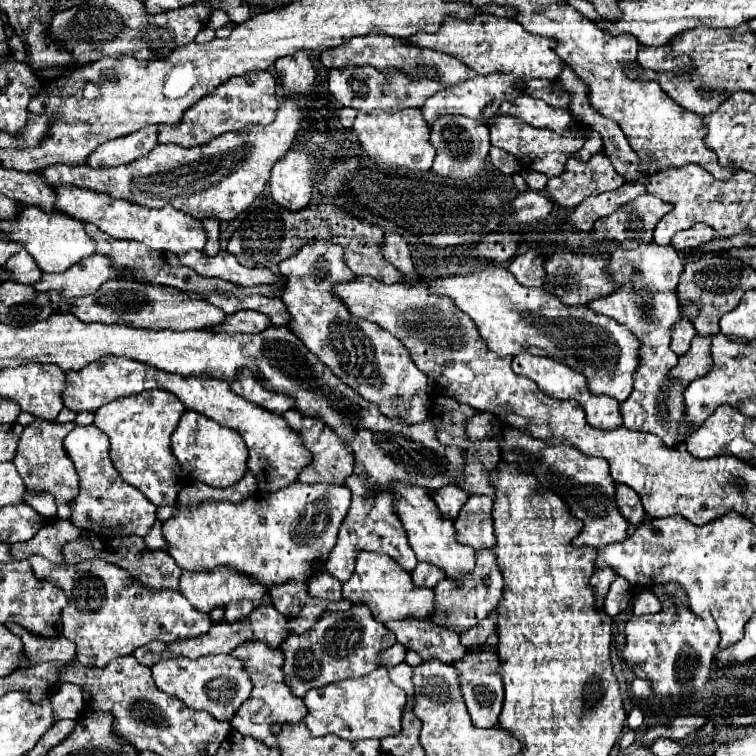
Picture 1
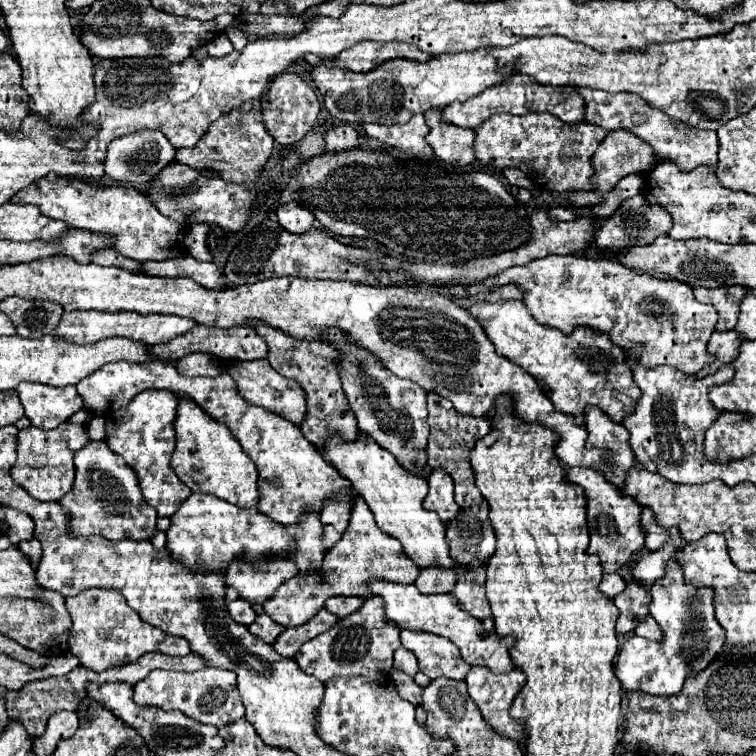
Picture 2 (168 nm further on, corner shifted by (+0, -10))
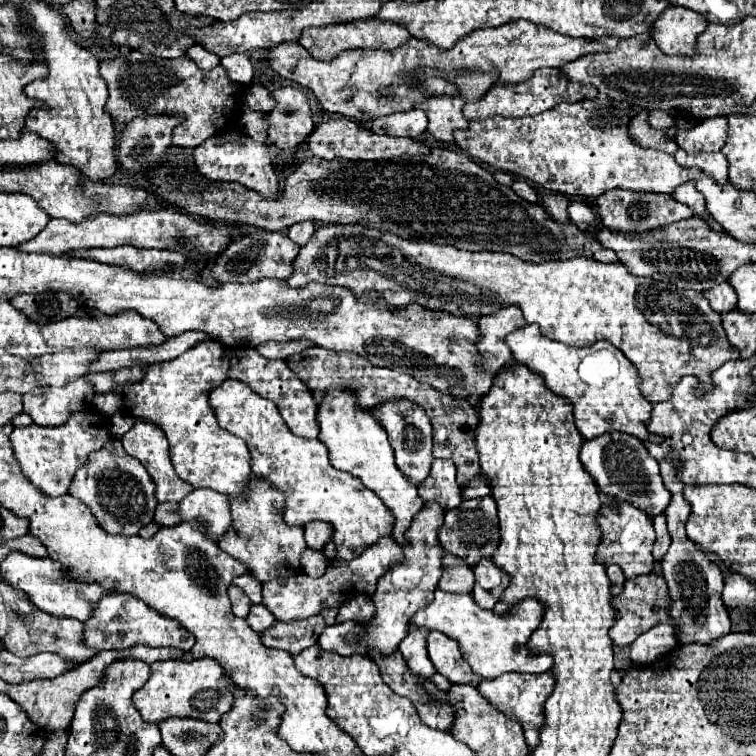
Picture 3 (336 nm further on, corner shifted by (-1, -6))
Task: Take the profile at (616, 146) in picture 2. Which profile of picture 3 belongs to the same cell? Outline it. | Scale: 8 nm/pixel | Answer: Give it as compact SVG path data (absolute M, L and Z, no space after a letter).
M639 113L631 125L629 125L629 137L641 145L641 147L651 147L651 149L657 149L657 151L665 151L665 153L675 153L677 151L677 143L671 139L671 135L663 133L663 131L657 131L653 127L649 127L647 123L647 115L645 113Z

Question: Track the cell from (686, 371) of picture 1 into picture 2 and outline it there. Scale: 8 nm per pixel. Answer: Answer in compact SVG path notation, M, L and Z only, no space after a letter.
M732 329L732 331L722 331L722 333L716 331L716 333L712 335L710 343L708 343L708 353L714 355L716 361L714 361L710 367L706 367L704 371L696 373L696 377L704 377L704 375L708 375L708 373L716 373L718 367L722 367L722 365L726 365L726 363L732 363L732 361L738 357L738 353L740 353L742 341L744 341L744 335L740 335L740 333L734 331L734 329Z

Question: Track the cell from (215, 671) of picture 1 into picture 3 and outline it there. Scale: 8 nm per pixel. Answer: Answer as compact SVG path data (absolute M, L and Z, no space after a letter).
M195 659L195 661L157 661L151 665L151 675L145 687L133 693L133 705L141 713L141 717L149 723L163 721L167 717L193 717L209 723L219 723L221 715L225 715L233 707L233 687L223 667L211 659Z

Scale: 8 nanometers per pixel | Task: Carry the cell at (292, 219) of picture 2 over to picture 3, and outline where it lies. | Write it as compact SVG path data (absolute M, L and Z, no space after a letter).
M301 221L301 223L295 223L293 227L287 229L287 237L291 241L295 241L297 245L305 245L311 235L315 233L315 223L313 221Z

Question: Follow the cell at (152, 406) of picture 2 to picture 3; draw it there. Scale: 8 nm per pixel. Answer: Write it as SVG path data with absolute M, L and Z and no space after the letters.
M135 417L135 425L121 437L121 443L123 443L123 449L131 457L139 459L143 463L143 467L149 471L149 475L151 475L151 479L155 483L155 499L157 499L157 503L165 503L165 501L179 503L181 499L185 499L185 495L189 495L189 491L193 491L193 485L179 479L177 473L173 471L173 465L171 465L171 459L169 459L169 443L165 439L165 433L155 423Z

